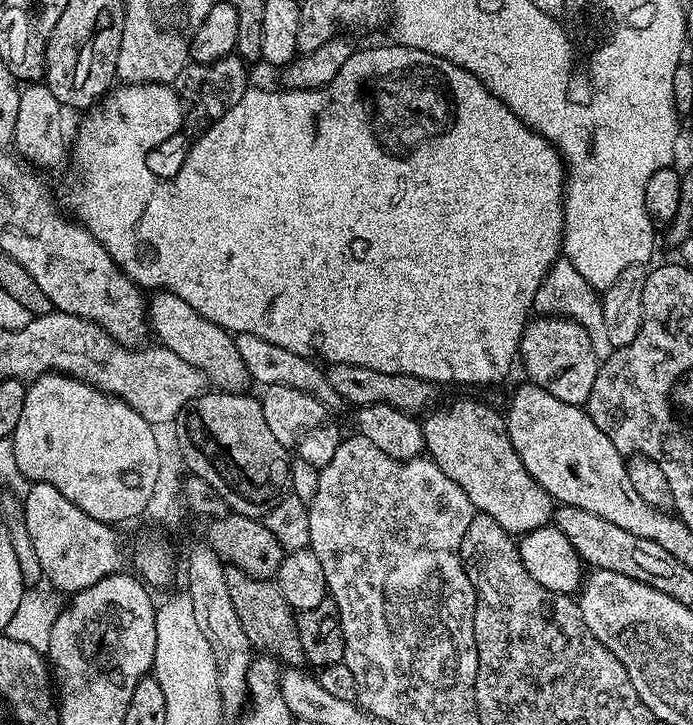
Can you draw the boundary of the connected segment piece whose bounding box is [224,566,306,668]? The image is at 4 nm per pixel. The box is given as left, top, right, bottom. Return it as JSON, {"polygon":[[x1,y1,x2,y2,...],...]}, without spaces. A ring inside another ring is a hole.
{"polygon":[[231,566,225,567,224,577,226,586,230,586,230,598,242,622,242,630,246,630,246,638,252,643,253,649,275,658,281,665,301,667,306,660,302,628,298,620,296,624,294,609,286,602,279,586,272,580,259,580]]}

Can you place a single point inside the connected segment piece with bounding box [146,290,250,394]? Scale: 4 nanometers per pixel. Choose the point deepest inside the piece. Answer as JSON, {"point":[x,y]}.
{"point":[212,350]}

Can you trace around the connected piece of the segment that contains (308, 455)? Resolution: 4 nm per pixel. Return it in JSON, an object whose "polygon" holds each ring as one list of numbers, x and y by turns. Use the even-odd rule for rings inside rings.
{"polygon":[[267,386,263,392,259,402,266,426,270,426,274,438,278,438,295,459,310,462,310,466,315,468,325,468,330,458,334,458,334,450,342,439,342,433,332,421,333,413,320,400,290,386]]}

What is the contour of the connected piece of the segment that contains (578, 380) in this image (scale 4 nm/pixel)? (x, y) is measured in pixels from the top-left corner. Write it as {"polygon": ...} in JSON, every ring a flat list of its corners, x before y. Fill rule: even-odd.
{"polygon":[[540,316,529,319,520,336,518,360,524,363,524,372,528,375,525,377,542,390,554,394,558,402,587,405,598,361,594,346,590,346,590,338,580,324,564,317]]}

